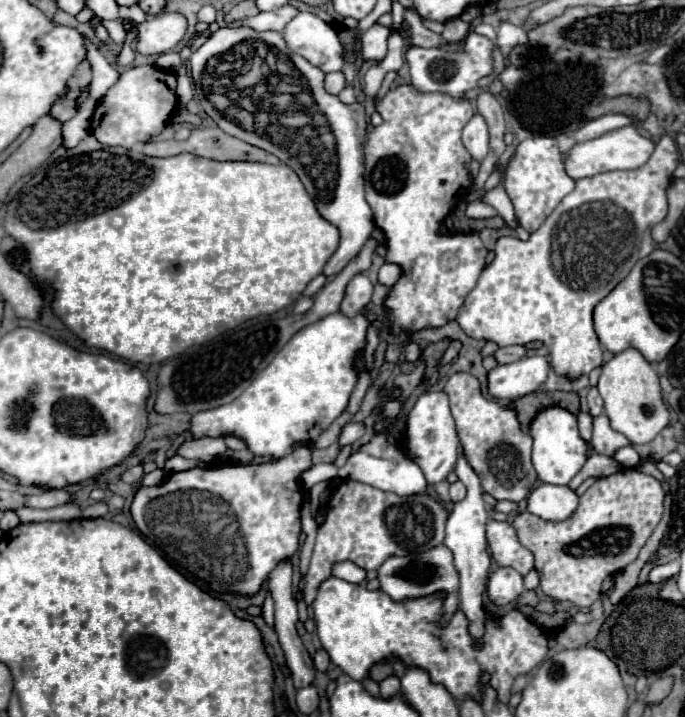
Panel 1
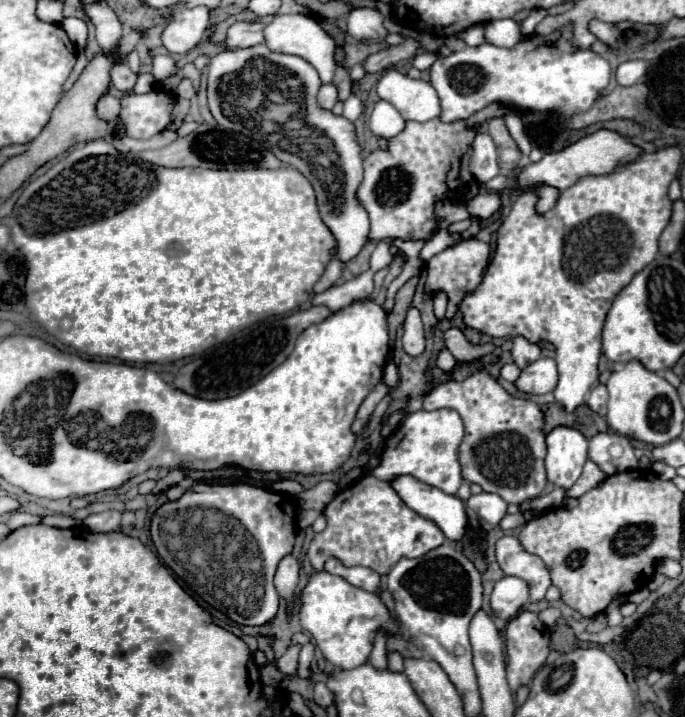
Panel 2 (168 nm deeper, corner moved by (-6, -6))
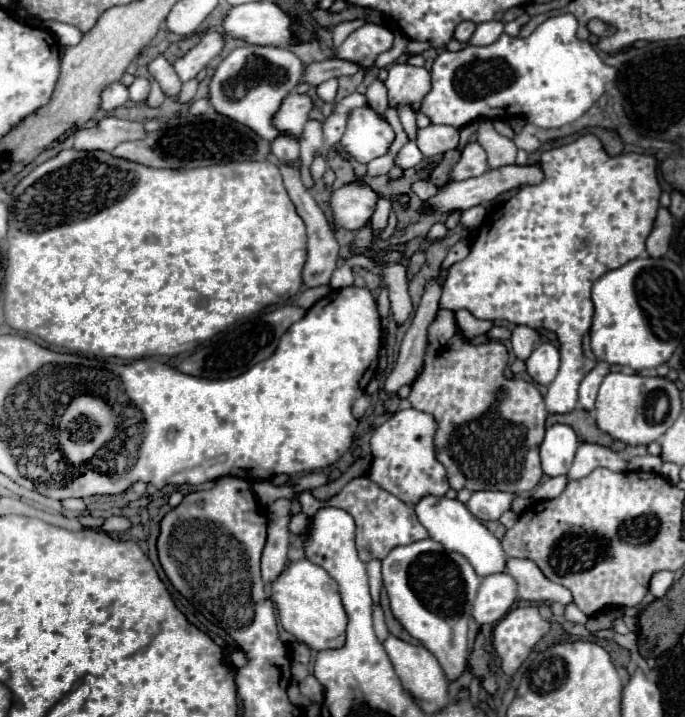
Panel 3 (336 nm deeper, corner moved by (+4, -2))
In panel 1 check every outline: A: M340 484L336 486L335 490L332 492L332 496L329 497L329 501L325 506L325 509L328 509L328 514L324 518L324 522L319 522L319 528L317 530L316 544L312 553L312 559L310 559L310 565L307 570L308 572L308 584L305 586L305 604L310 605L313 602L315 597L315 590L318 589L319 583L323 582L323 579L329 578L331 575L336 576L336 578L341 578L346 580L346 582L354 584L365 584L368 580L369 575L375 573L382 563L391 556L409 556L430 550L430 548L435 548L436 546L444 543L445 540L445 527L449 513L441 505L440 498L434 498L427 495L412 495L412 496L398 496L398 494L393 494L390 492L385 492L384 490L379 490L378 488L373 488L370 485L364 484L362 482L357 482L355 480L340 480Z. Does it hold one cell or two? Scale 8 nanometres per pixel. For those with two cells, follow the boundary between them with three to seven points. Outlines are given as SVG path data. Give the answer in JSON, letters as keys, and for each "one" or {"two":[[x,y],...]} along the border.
{"A":{"two":[[332,574],[330,568],[337,561],[343,560],[353,561],[369,574]]}}

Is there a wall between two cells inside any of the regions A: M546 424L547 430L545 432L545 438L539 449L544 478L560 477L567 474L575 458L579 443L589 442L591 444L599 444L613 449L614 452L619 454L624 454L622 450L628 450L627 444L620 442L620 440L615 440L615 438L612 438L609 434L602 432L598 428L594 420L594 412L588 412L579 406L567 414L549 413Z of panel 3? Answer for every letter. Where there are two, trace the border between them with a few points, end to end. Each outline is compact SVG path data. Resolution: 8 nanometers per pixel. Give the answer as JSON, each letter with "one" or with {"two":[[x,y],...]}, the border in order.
{"A":{"two":[[547,427],[553,423],[565,423],[576,433],[579,442]]}}

